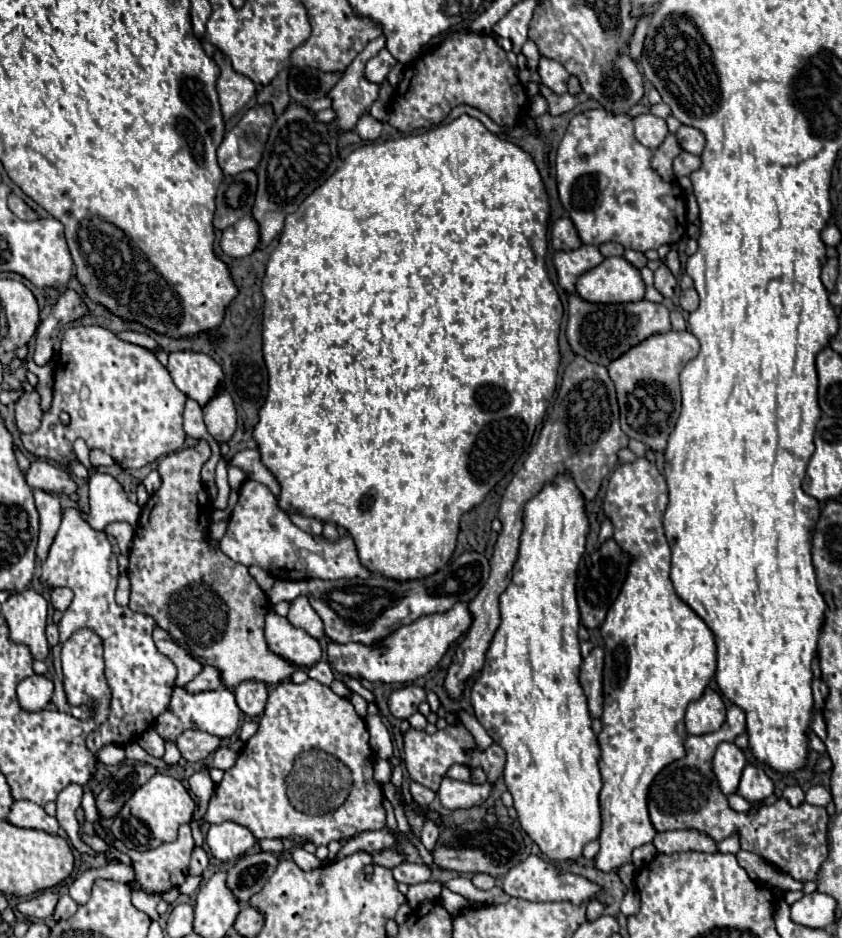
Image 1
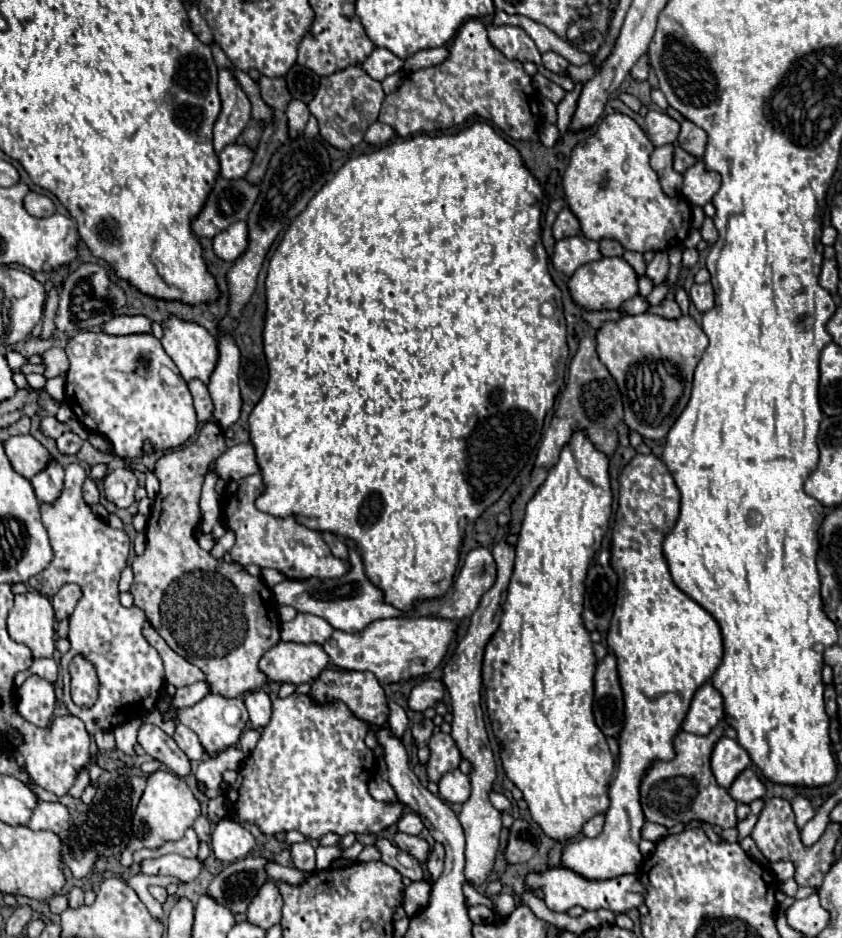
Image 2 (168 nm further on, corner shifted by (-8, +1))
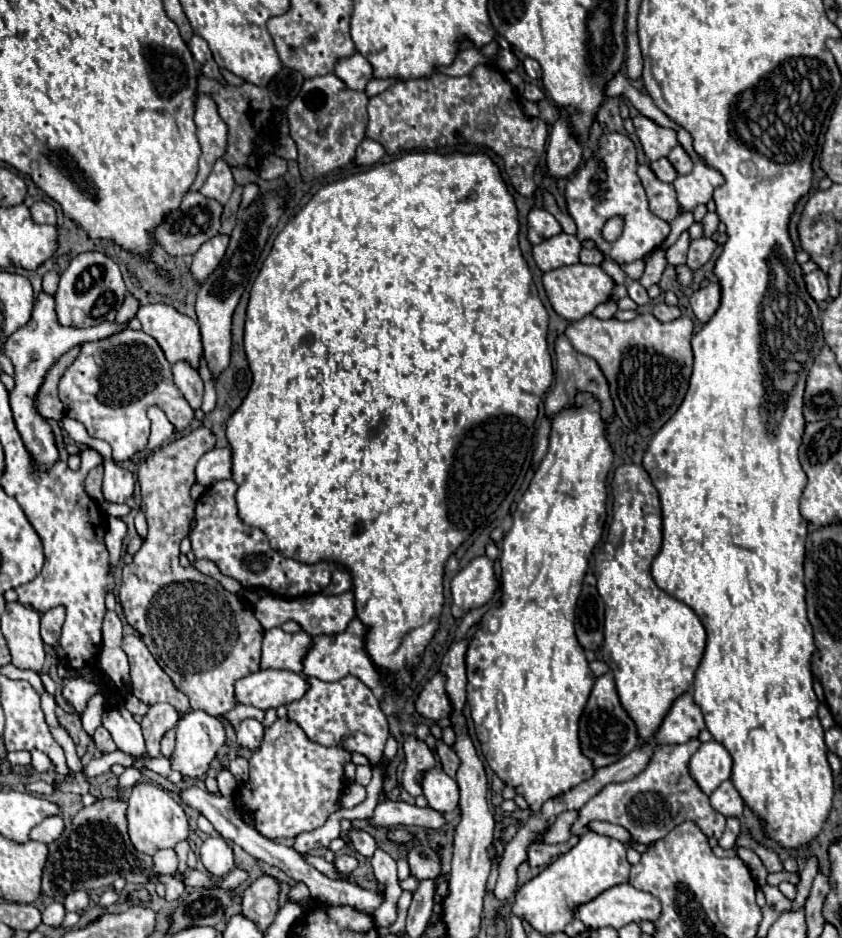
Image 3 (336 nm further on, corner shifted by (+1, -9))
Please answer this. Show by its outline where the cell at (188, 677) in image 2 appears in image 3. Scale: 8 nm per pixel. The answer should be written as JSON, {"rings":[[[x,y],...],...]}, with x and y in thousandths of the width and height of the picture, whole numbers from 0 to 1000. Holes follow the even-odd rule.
{"rings":[[[163,676],[148,678],[144,691],[151,697],[156,710],[153,719],[158,742],[177,753],[186,748],[198,748],[213,759],[213,765],[217,765],[224,759],[224,746],[205,731],[203,723],[184,706],[170,682]]]}

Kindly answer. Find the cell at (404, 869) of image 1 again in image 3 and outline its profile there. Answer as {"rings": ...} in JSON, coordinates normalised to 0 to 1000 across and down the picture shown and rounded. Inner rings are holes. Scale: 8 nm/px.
{"rings":[[[417,883],[417,885],[412,887],[412,891],[414,891],[419,904],[422,904],[426,910],[441,915],[441,910],[443,910],[445,904],[448,904],[448,900],[445,900],[445,896],[443,896],[443,891],[441,891],[438,887],[426,885],[426,883]]]}

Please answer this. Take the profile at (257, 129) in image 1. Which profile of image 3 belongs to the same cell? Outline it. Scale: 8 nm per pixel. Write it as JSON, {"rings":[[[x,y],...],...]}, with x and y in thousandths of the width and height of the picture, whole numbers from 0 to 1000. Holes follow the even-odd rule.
{"rings":[[[258,171],[248,190],[243,192],[243,196],[239,198],[239,207],[246,209],[246,211],[253,211],[258,213],[260,217],[270,217],[274,205],[279,200],[279,192],[277,192],[277,186],[274,186],[274,179],[265,173],[265,171]]]}

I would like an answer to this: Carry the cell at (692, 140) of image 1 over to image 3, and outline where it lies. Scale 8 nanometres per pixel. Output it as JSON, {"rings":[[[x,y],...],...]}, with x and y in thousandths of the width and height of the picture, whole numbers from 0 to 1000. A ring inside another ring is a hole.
{"rings":[[[802,156],[792,168],[799,175],[799,179],[804,181],[804,186],[818,186],[823,179],[823,171],[816,166],[816,162],[809,156]]]}

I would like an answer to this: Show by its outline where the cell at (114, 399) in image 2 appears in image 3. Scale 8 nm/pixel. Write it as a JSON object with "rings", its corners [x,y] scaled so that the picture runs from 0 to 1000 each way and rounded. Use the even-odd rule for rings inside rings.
{"rings":[[[156,350],[99,367],[96,377],[70,407],[70,424],[77,433],[77,443],[94,448],[108,467],[132,473],[139,495],[156,490],[160,482],[175,478],[179,454],[175,446],[177,433],[189,433],[213,461],[229,450],[229,435],[208,412],[203,388],[191,369],[177,356]]]}

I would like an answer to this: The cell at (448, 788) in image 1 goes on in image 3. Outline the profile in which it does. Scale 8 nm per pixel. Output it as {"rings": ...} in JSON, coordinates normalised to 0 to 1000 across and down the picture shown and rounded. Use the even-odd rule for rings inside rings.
{"rings":[[[519,812],[505,827],[502,827],[502,849],[510,855],[510,861],[521,866],[536,866],[545,857],[545,840],[543,834],[531,827]]]}

